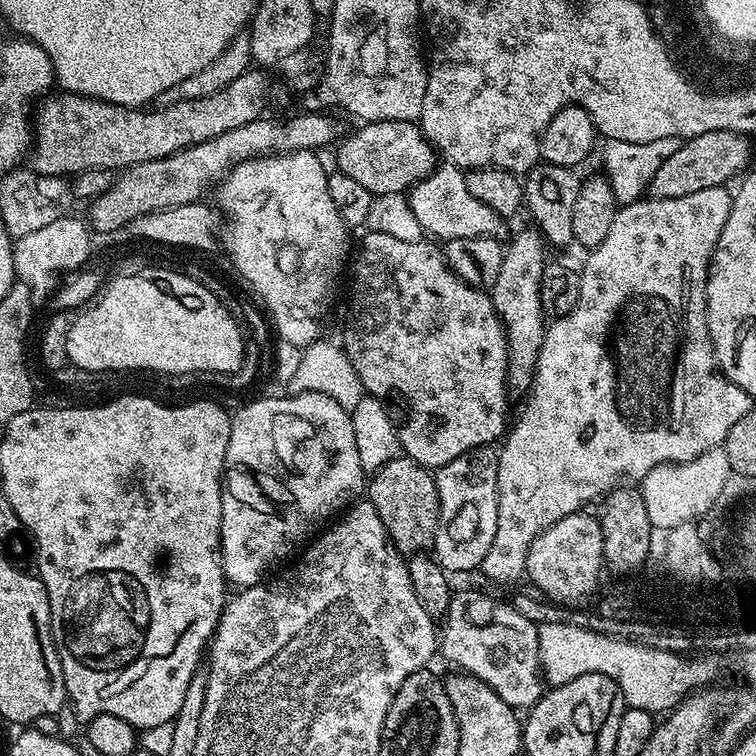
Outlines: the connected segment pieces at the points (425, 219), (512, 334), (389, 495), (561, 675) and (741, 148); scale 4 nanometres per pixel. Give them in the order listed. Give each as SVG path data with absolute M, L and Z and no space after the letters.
M444 162L433 168L425 180L419 182L407 193L409 208L418 218L423 231L437 241L454 238L478 238L479 236L503 237L505 217L500 216L486 202L478 202L470 190L466 190L465 173L453 164Z
M529 226L529 228L518 229L513 234L512 241L507 241L502 258L502 271L500 271L498 279L494 281L494 286L490 289L492 305L500 316L500 320L504 323L504 333L508 339L508 386L512 390L516 390L516 388L526 390L531 386L536 363L538 362L538 354L542 350L542 338L546 327L546 319L544 320L546 310L540 301L540 283L546 263L544 248L546 249L546 241L541 236L539 228Z
M398 454L376 472L366 484L366 498L378 510L382 526L386 526L388 539L401 554L420 554L431 549L436 542L440 525L440 499L435 475L410 457Z
M550 622L538 627L538 650L540 651L540 671L549 685L572 682L582 674L604 674L616 680L624 695L625 705L629 708L646 710L653 714L668 714L678 707L693 690L703 689L711 685L711 680L723 670L725 662L719 655L693 655L688 661L687 655L668 653L666 650L647 649L632 642L620 642L608 638L605 634L595 633L594 630L579 629L578 626L564 625L562 622Z
M726 130L698 134L694 138L684 140L681 148L673 147L666 162L662 162L658 170L654 170L654 178L650 178L646 189L647 195L653 200L682 198L686 194L698 194L698 190L710 190L727 185L727 180L735 181L749 167L747 164L752 156L752 144L748 140L751 139L743 132Z

